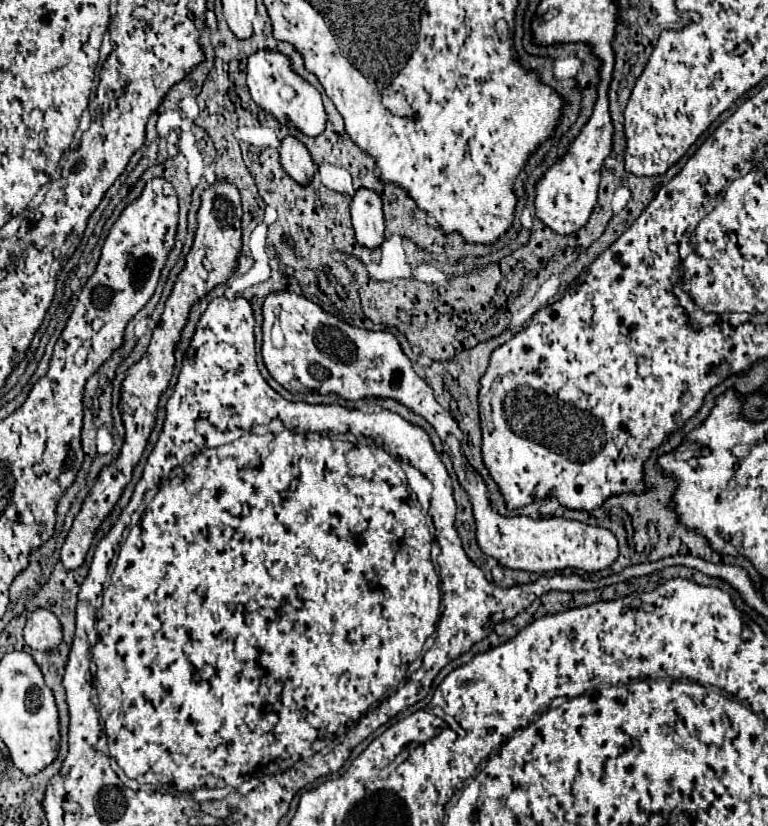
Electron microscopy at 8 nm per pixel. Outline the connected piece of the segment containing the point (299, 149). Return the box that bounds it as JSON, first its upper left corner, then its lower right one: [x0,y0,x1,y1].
[280,137,316,185]

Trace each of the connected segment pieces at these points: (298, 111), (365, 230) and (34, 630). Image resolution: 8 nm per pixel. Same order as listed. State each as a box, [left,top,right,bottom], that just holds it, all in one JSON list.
[[248,51,326,137],[350,189,386,249],[24,609,62,651]]

